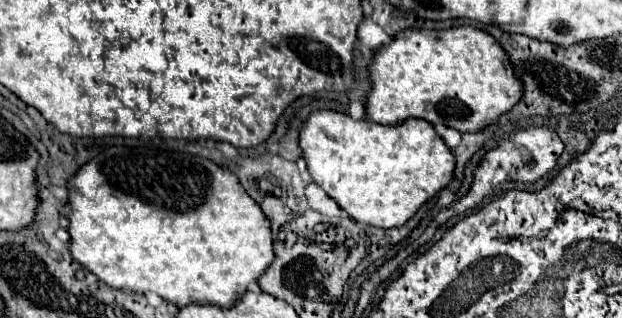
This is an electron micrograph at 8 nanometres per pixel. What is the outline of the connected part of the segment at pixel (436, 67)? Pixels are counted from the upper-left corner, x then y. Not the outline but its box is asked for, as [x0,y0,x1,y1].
[366,24,520,132]

